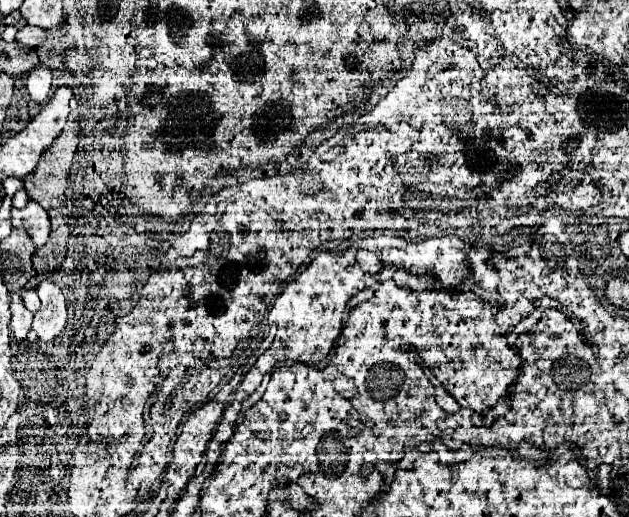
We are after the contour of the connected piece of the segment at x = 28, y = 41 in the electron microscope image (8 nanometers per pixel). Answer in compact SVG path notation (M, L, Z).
M24 26L16 32L16 42L28 48L36 48L40 42L44 42L44 38L46 38L46 30L38 30L34 26Z

